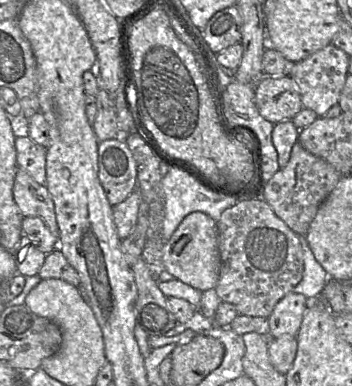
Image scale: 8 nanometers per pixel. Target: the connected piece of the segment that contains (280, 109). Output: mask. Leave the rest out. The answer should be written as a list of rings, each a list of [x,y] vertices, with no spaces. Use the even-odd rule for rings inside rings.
[[[264,76],[256,84],[254,92],[259,113],[273,124],[292,121],[304,108],[291,76]]]

